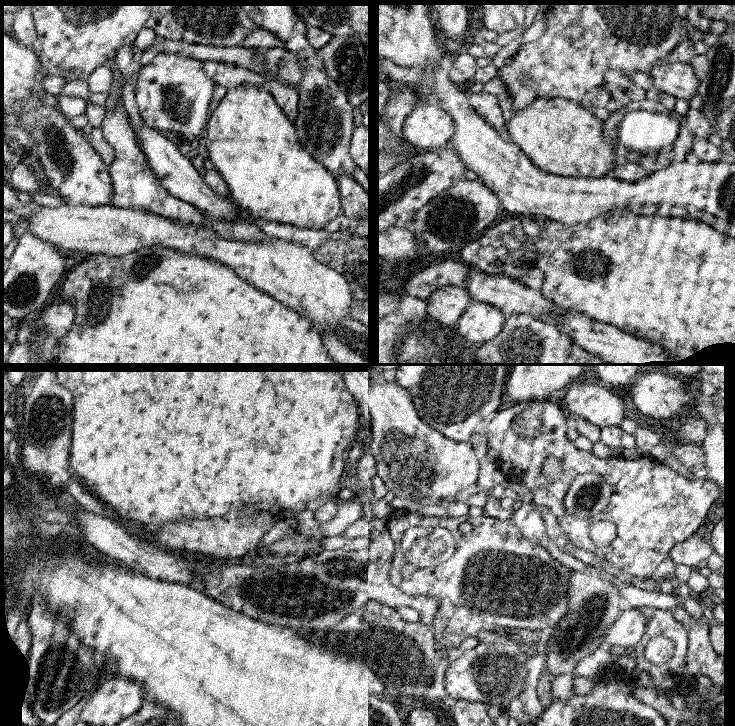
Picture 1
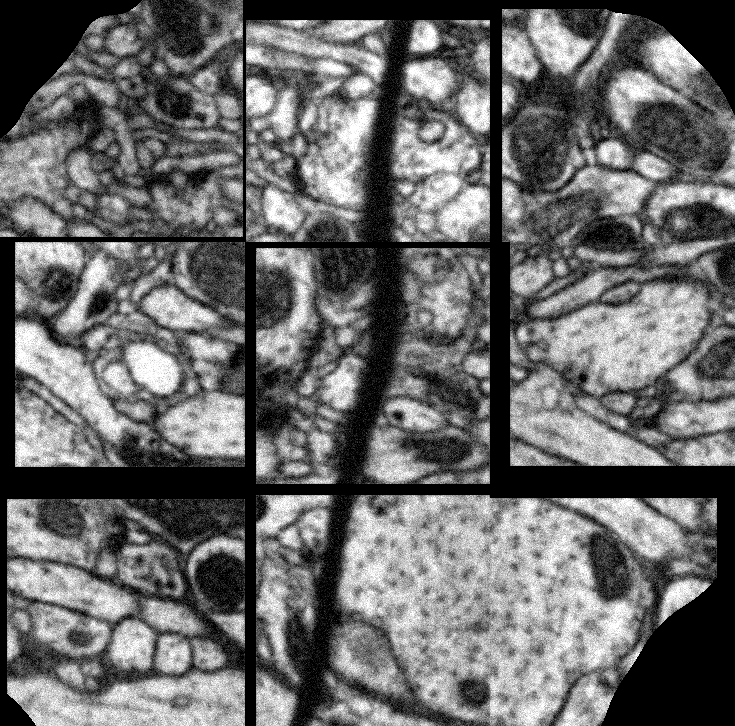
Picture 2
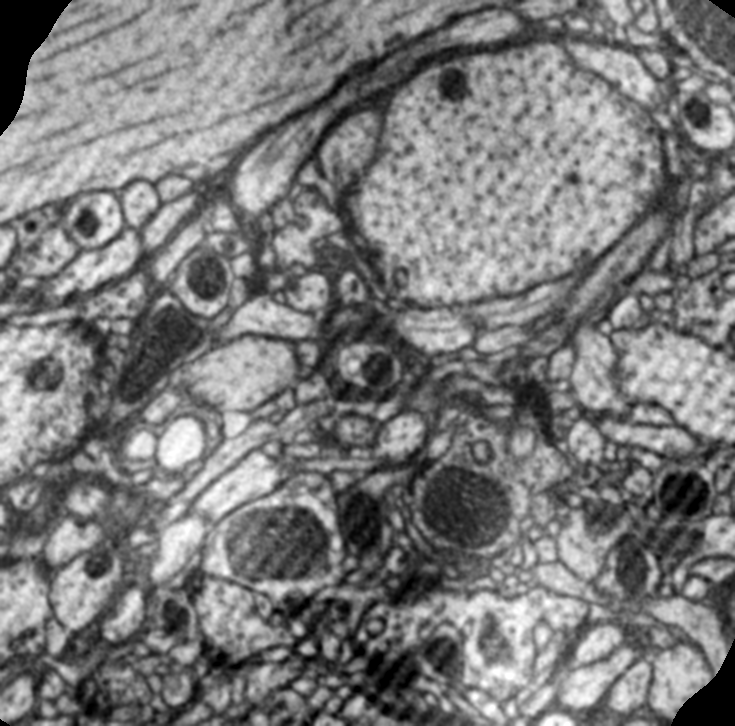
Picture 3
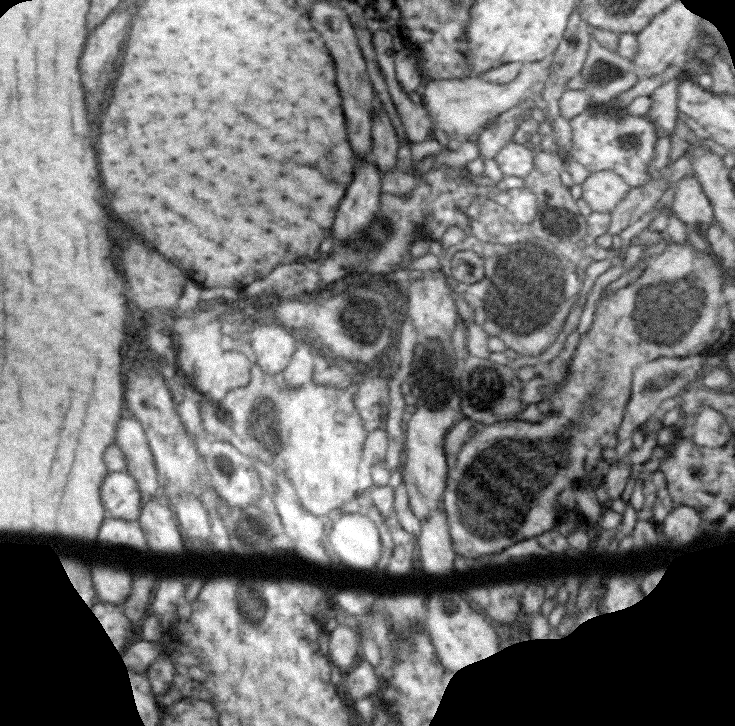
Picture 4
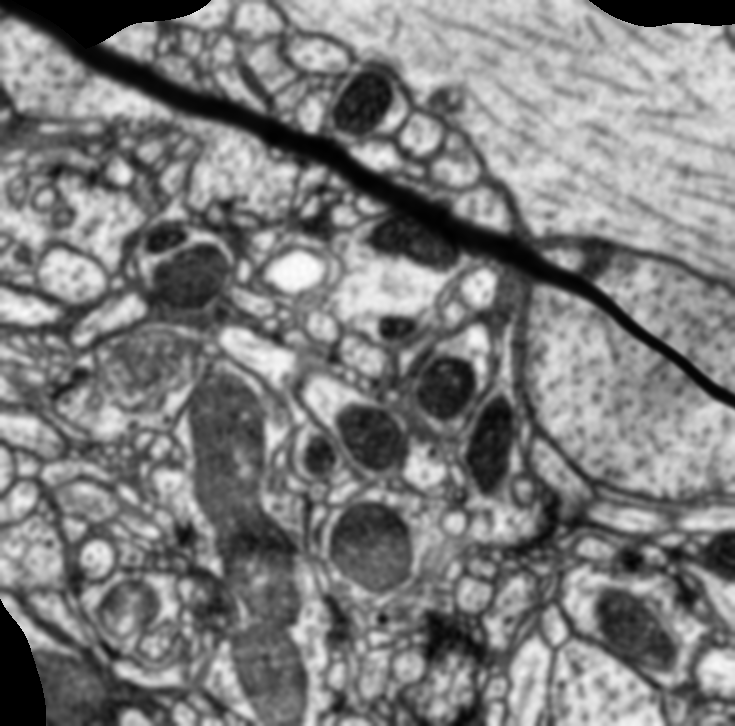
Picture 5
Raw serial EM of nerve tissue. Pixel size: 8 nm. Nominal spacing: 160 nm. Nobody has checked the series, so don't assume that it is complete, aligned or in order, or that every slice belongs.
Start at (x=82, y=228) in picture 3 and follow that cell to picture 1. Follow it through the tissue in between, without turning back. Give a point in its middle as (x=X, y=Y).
(x=478, y=323)

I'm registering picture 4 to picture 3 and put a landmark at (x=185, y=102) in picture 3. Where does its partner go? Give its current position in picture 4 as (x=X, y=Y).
(x=46, y=411)

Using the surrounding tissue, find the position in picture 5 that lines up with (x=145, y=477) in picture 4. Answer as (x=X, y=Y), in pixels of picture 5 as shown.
(x=412, y=168)

